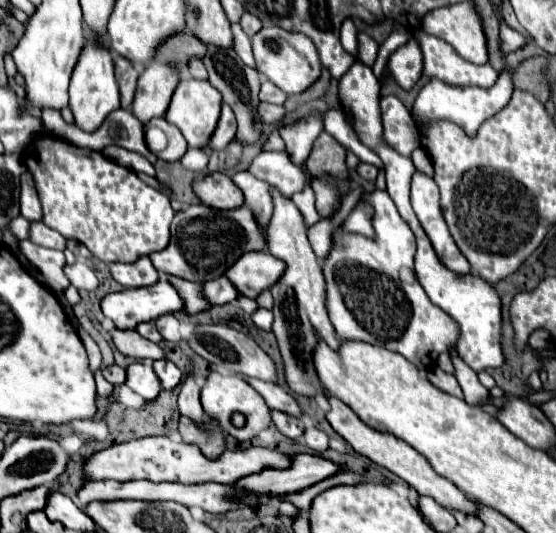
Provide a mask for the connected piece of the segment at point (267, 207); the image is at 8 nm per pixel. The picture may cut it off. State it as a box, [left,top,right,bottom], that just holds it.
[233,172,273,232]

